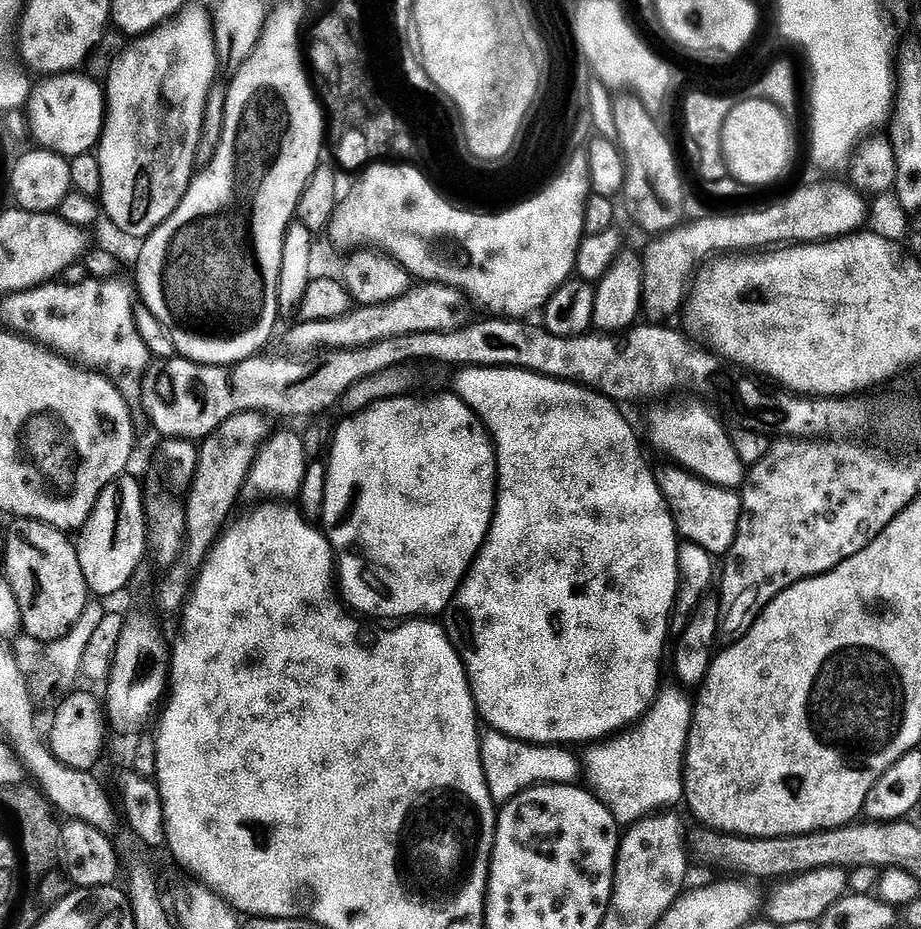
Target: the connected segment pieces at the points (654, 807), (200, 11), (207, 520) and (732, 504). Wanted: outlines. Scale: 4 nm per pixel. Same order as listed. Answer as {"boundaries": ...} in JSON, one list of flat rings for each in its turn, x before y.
{"boundaries":[[[654,700,635,726,583,749,582,776,587,787,614,814,617,824,631,826,646,816,684,800,684,751,692,729,693,701,664,704]],[[189,3,182,18,176,15,167,21,172,30,178,30,178,42,164,42,164,31,159,26,127,45,127,49,112,64,106,83,106,115,104,132,100,135,98,155,102,166,102,190,98,197,103,215,124,236,143,238,152,233,182,202,197,171,196,151,202,134,202,122,208,95,216,80,216,40,213,17,209,9]],[[266,412,234,414,199,445,197,470,192,486,186,493,187,543,208,550,220,539,226,525,233,519,232,511,241,499,244,483,247,482,260,448,274,432,268,420,271,419]],[[668,467,672,468,659,469,656,472,656,481,660,484,668,509,672,511,677,533,685,541,696,543,711,554,726,554,738,534,741,493,731,488,719,488,717,484,701,480,685,468]]]}

